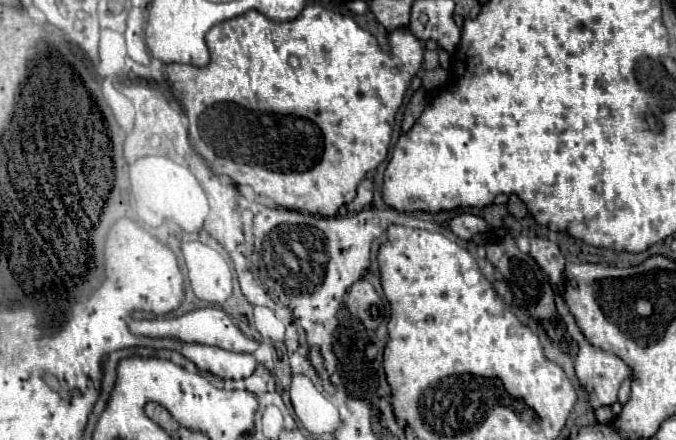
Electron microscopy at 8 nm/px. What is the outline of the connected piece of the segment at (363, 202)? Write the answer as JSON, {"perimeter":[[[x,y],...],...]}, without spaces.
{"perimeter":[[[365,179],[365,181],[361,181],[361,185],[357,189],[357,197],[347,205],[347,209],[361,211],[371,203],[371,199],[373,199],[373,183],[369,179]]]}

